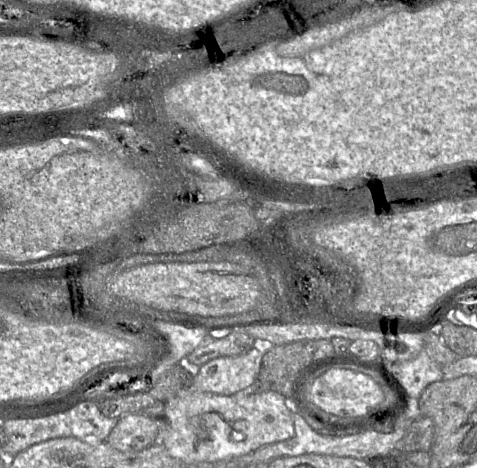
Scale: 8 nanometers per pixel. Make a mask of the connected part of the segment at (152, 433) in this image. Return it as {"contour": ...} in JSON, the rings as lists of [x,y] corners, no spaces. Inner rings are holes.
{"contour":[[[143,413],[126,414],[119,418],[106,441],[119,451],[140,451],[161,441],[164,430],[164,418],[154,419]]]}

